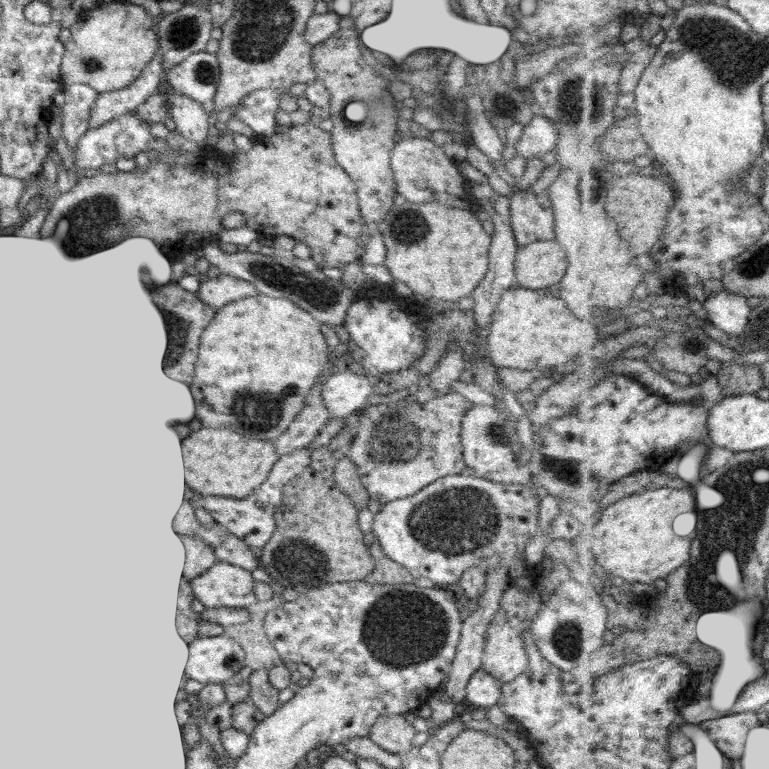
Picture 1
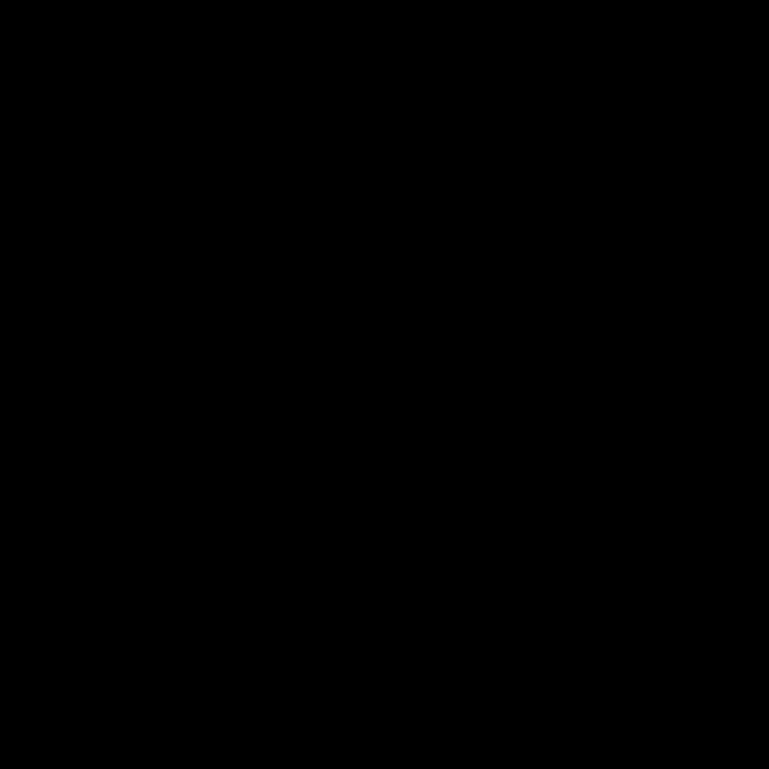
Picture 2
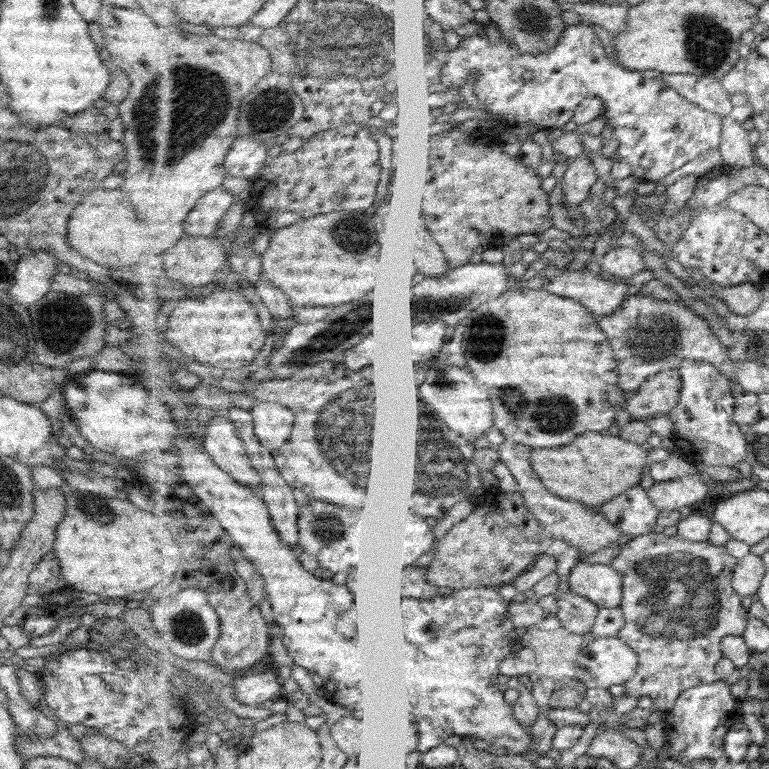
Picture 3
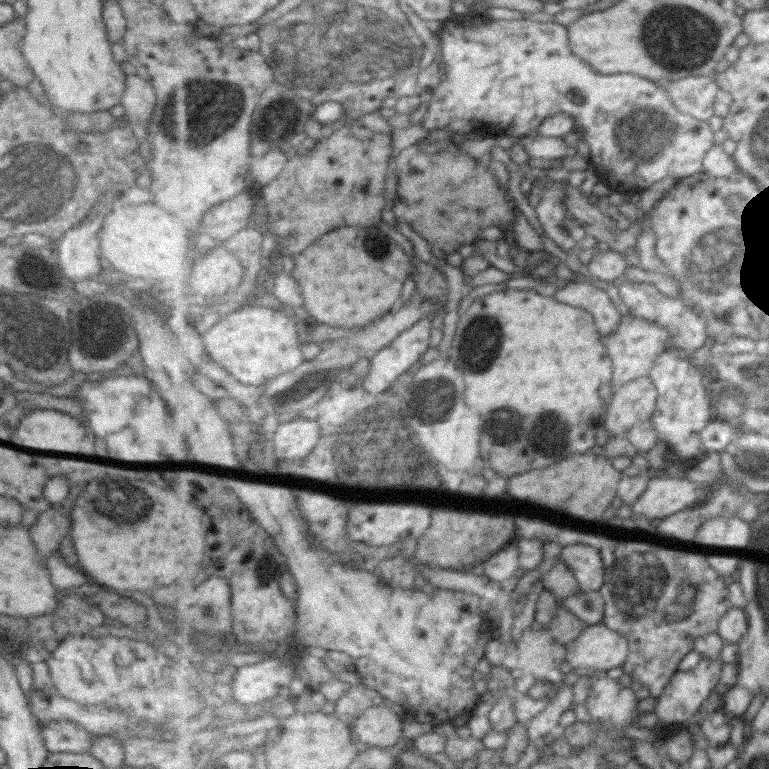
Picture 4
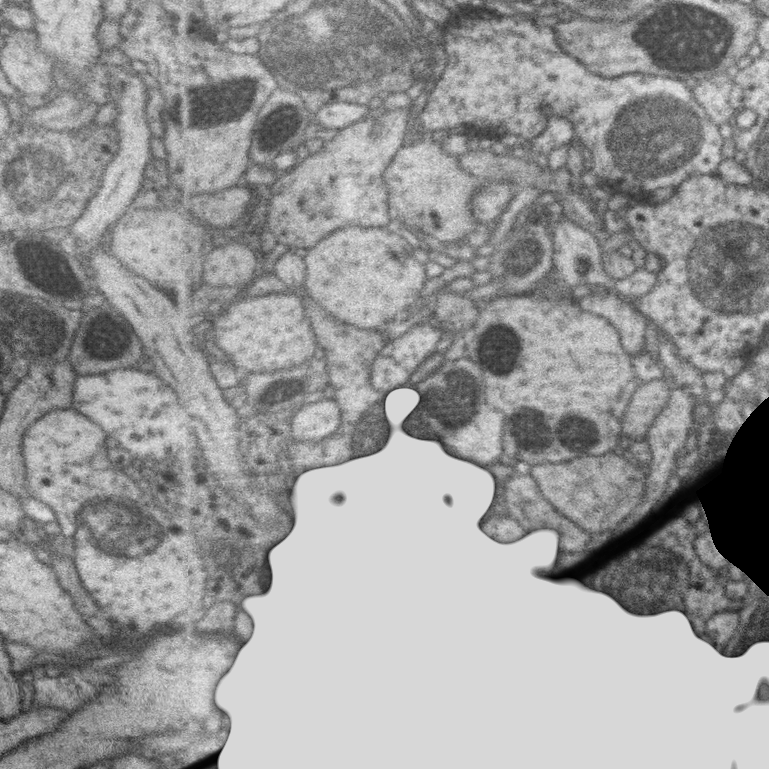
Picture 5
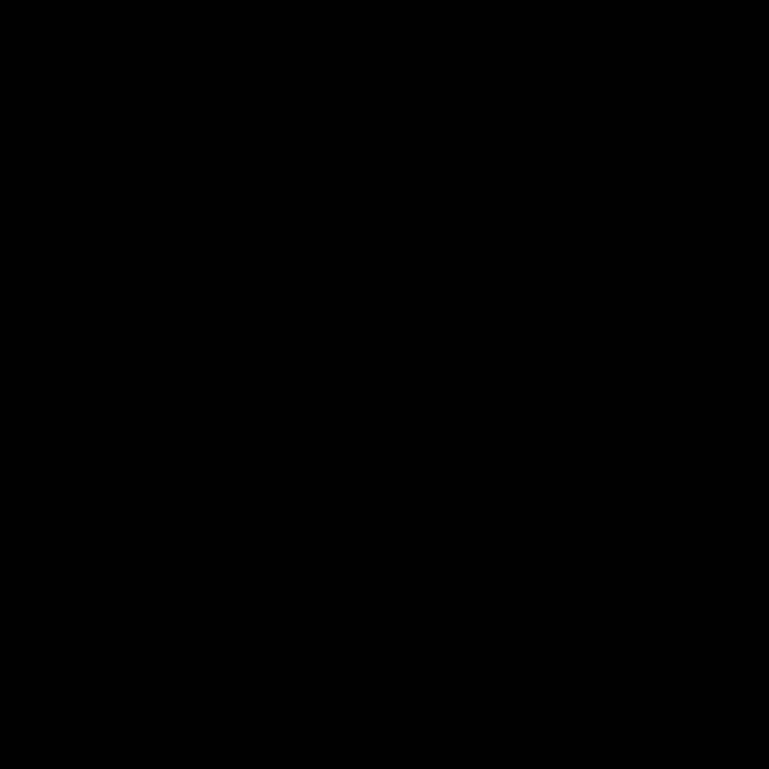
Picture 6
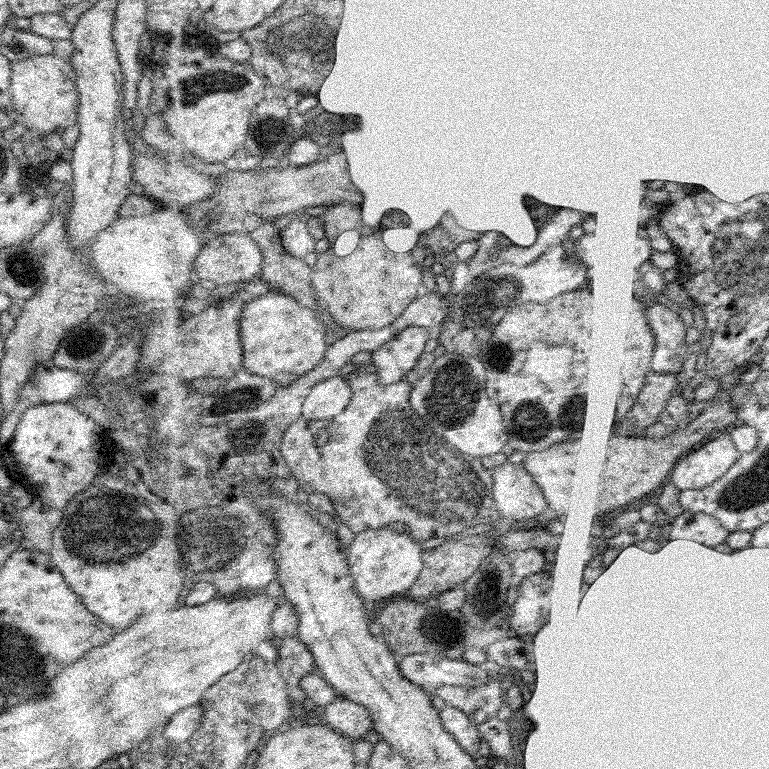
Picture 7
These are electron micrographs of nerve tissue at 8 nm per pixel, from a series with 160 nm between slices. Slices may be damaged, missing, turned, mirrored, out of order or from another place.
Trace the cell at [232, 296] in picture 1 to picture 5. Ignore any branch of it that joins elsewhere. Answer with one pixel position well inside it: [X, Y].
[621, 312]

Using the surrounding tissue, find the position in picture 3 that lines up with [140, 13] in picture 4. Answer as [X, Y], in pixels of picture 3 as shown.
[119, 7]

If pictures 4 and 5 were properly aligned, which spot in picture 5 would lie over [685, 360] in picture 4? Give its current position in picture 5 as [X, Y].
[699, 368]

